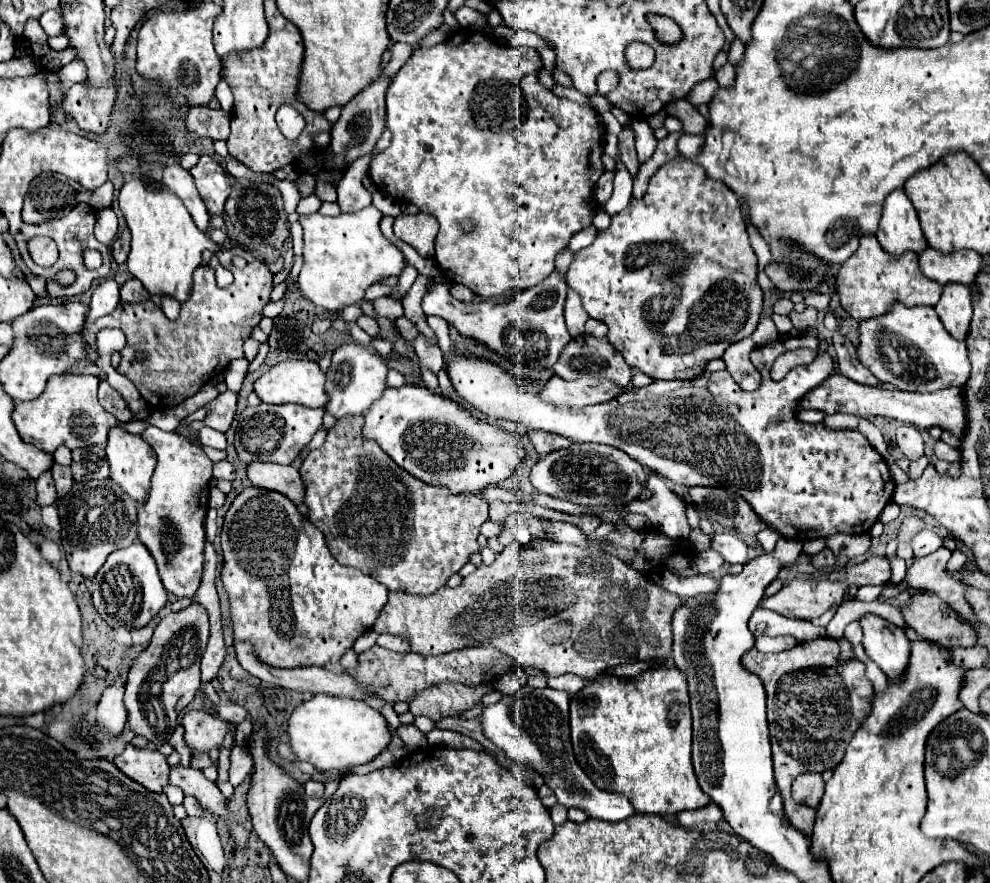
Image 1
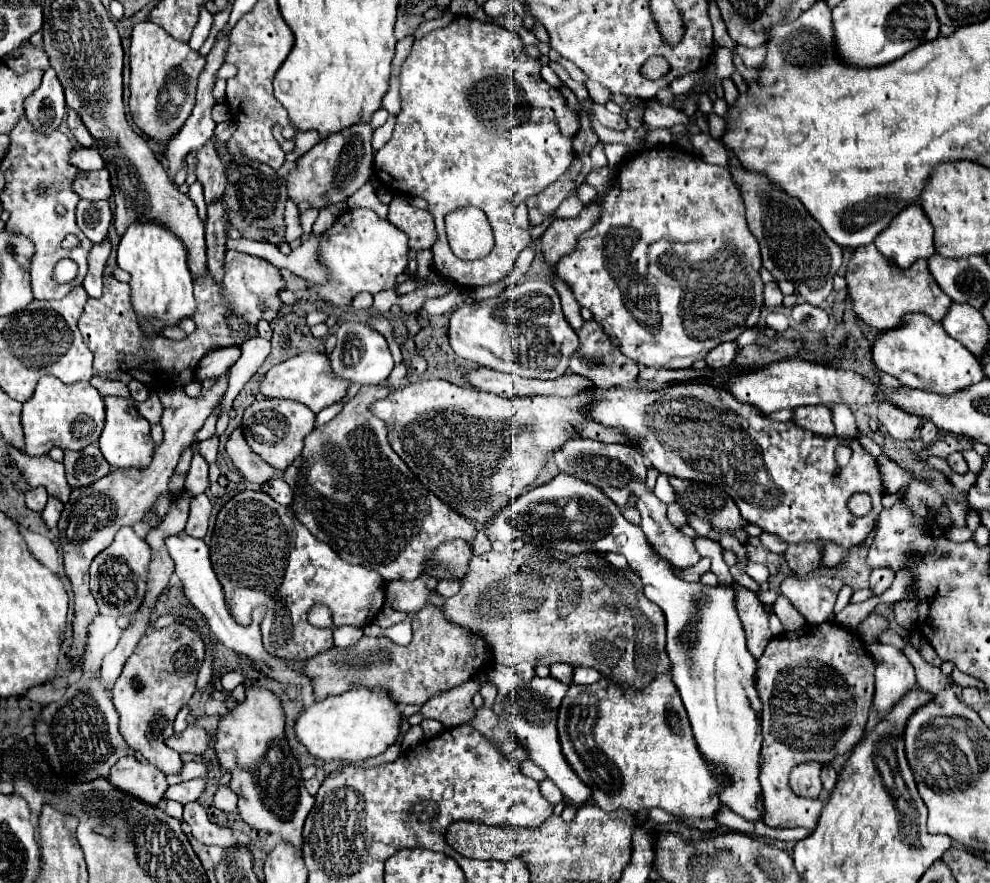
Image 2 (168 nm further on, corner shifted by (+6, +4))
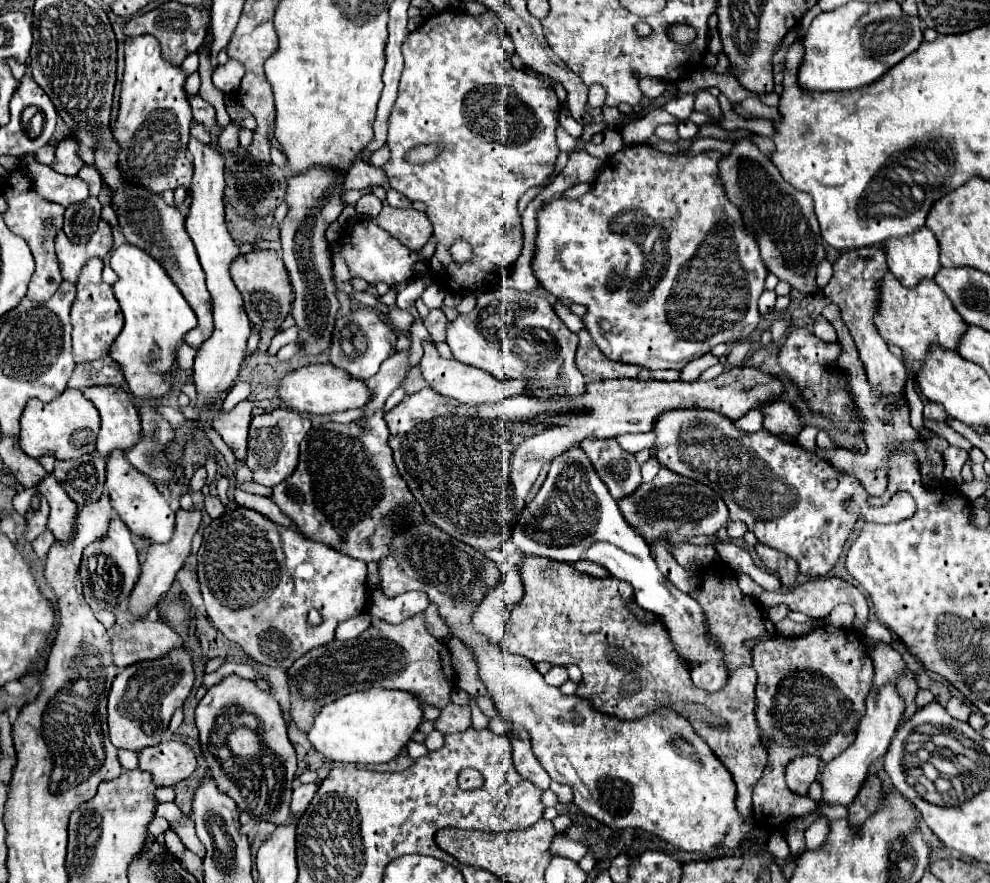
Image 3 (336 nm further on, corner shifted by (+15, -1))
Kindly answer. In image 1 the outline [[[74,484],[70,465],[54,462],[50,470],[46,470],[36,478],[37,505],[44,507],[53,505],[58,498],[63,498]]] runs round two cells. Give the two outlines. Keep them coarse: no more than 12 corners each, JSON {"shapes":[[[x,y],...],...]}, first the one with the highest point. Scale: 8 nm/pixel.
{"shapes":[[[54,462],[52,472],[58,498],[74,484],[70,465]],[[50,470],[36,478],[36,499],[40,508],[58,499]]]}

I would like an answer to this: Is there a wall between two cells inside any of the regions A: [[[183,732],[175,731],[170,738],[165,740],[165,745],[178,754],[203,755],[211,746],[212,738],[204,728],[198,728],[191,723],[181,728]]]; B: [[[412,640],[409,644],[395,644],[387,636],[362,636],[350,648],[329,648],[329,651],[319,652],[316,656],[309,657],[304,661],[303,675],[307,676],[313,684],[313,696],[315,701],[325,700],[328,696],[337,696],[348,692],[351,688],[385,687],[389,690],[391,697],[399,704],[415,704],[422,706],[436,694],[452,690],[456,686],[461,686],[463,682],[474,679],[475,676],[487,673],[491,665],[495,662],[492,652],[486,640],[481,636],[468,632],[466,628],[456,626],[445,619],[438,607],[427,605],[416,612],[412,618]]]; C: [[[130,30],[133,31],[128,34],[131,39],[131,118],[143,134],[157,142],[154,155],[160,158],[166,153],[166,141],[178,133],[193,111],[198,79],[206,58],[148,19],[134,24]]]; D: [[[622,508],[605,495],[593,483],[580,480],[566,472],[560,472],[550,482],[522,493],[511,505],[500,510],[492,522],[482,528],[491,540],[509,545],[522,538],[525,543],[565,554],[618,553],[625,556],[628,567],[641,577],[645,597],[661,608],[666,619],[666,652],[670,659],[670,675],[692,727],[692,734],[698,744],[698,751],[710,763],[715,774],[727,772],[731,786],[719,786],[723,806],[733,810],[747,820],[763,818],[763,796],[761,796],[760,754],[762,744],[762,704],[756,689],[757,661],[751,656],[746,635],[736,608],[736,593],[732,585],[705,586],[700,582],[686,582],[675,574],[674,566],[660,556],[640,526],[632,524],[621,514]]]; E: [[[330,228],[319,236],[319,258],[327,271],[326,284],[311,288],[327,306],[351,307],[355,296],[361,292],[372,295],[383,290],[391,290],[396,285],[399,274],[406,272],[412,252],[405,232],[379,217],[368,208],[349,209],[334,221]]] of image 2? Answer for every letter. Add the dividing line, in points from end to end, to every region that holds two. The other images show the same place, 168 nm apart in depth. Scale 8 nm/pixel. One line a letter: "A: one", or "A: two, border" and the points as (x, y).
A: one
B: one
C: one
D: one
E: one

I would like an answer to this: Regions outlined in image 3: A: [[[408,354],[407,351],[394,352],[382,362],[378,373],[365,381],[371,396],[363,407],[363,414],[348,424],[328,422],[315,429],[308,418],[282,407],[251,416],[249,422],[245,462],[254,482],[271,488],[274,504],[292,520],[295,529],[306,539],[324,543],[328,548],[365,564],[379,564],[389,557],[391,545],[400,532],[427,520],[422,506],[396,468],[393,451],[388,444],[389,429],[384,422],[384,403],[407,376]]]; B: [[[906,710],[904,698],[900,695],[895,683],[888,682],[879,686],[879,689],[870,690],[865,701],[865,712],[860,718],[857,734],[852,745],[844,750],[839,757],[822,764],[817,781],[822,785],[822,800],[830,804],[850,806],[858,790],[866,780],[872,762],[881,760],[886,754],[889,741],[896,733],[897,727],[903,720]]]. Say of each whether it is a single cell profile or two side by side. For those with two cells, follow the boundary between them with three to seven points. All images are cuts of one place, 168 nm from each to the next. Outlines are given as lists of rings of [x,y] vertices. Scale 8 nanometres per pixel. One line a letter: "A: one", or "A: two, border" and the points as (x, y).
A: two, border (311, 427), (299, 443), (298, 458), (292, 472), (271, 488)
B: one

